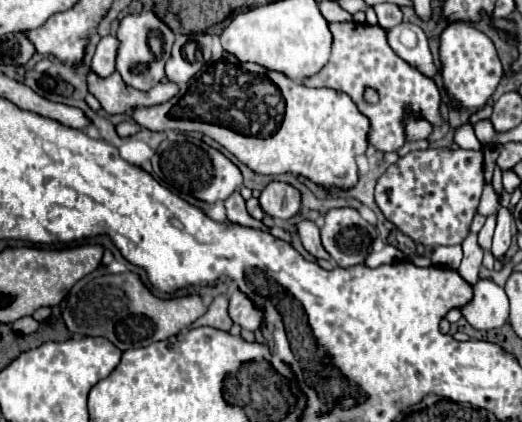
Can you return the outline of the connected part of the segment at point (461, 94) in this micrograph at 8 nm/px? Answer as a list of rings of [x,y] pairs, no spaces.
[[[464,23],[448,25],[442,31],[440,61],[442,61],[442,81],[446,83],[448,93],[456,101],[460,101],[465,108],[478,109],[486,105],[502,77],[502,65],[490,37],[478,31],[476,27],[470,27]]]

